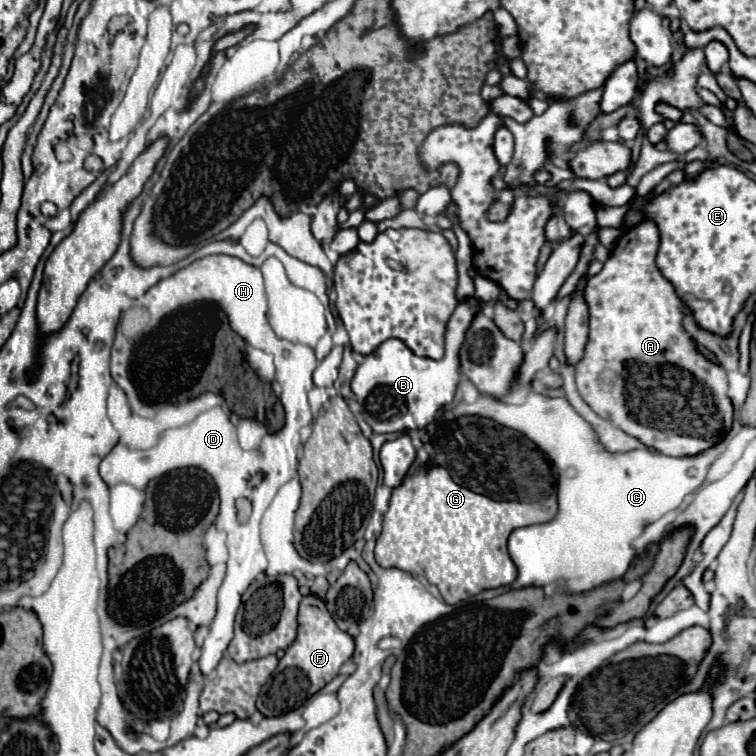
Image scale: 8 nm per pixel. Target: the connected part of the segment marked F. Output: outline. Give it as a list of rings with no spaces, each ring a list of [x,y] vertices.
[[[304,596],[298,614],[298,638],[286,650],[278,668],[262,688],[258,696],[258,710],[264,716],[280,716],[302,706],[310,696],[324,688],[334,676],[338,676],[340,666],[354,654],[354,638],[342,632],[332,620],[326,604],[318,596]]]

